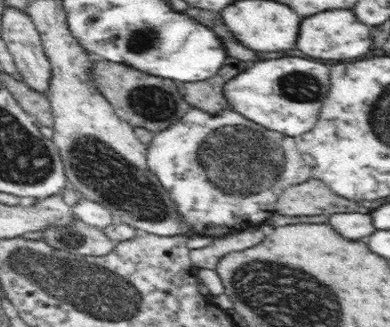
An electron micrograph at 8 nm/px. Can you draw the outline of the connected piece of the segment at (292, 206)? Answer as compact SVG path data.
M310 178L298 185L289 186L279 196L275 212L283 216L325 216L325 214L345 214L345 212L367 212L371 208L345 200L334 194L319 179Z

